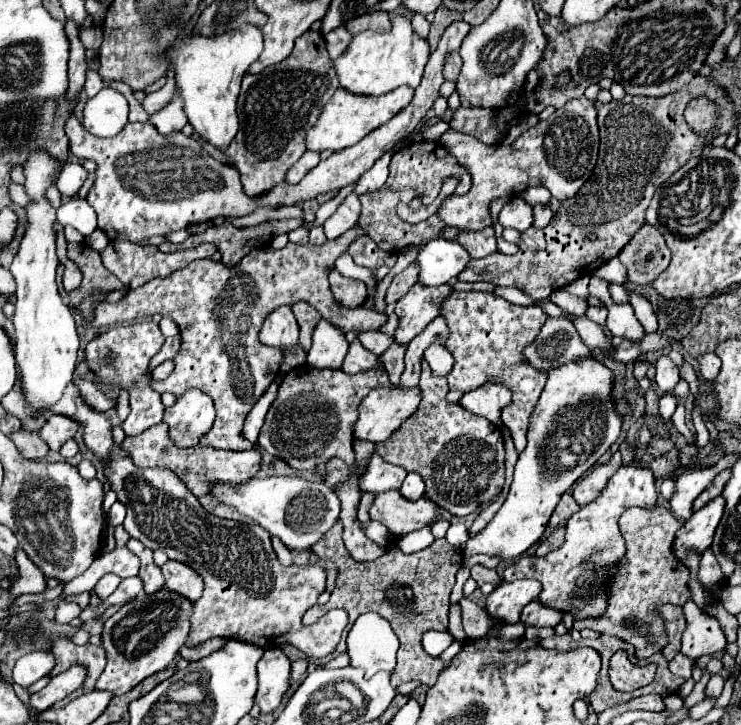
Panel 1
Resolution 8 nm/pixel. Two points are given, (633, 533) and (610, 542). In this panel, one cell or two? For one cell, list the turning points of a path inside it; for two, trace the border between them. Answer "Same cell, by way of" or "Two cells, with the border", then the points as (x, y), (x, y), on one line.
Two cells, with the border (609, 582), (615, 576), (616, 567), (622, 561), (627, 551), (624, 536), (621, 536), (619, 528), (620, 517), (632, 507), (653, 509), (657, 505)

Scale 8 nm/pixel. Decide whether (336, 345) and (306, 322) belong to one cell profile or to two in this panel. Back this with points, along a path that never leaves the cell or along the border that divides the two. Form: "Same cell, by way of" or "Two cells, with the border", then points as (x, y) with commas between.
Two cells, with the border (307, 352), (310, 350), (311, 347), (312, 333), (314, 332), (314, 327), (318, 324), (318, 321), (320, 321), (321, 318)

